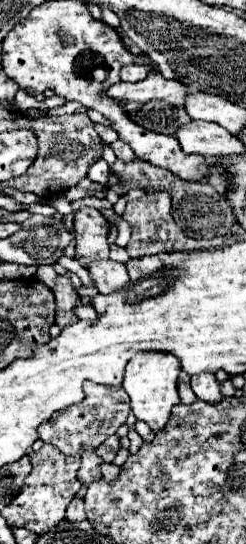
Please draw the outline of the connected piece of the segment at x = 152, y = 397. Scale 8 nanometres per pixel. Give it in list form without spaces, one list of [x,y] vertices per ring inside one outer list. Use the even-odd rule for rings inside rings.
[[[139,352],[131,362],[127,362],[123,388],[131,398],[131,410],[137,416],[137,420],[143,420],[149,424],[153,432],[161,430],[171,414],[171,408],[179,404],[177,394],[177,378],[179,378],[179,358],[173,354],[163,352]]]

